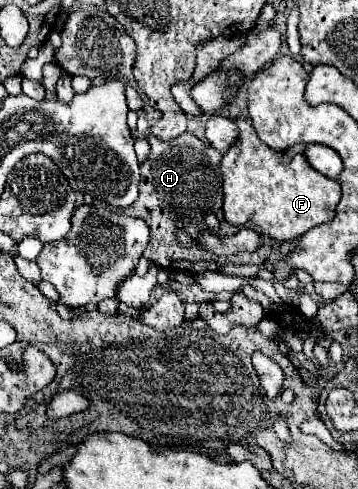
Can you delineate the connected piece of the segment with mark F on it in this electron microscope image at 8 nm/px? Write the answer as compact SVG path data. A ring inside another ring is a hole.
M244 117L236 119L238 125L238 141L224 153L220 171L222 171L222 191L224 191L224 219L232 225L254 225L260 233L270 235L276 241L292 241L306 231L310 231L316 225L328 223L334 217L336 205L340 201L340 183L334 179L324 177L322 173L316 173L316 169L308 167L308 159L302 153L296 153L290 163L284 163L284 151L274 151L268 149L252 129L252 123Z

